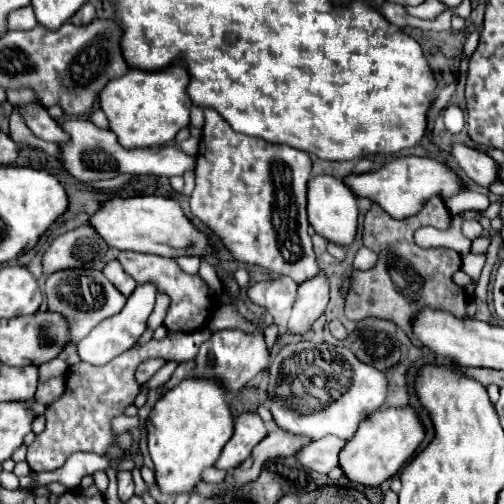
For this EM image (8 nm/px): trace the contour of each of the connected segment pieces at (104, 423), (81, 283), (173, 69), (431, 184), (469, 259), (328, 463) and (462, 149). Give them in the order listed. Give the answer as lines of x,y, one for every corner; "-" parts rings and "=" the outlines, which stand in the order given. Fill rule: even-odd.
200,328
196,332
168,332
162,340
150,340
146,344
136,344
132,350
120,354
112,362
104,366
92,366
78,362
66,372
66,390
64,394
46,408
46,430
36,436
36,440
28,446
26,462
32,472
52,472
64,466
72,452
94,452
98,456
106,456
110,446
118,446
122,452
128,452
134,444
130,432
116,434
112,430
112,418
122,414
128,404
132,404
140,392
140,384
134,378
134,372
140,362
148,358
174,358
176,362
188,362
196,358
196,352
204,340
208,340
212,332
208,328
=
70,268
50,274
44,292
48,298
48,310
66,316
70,322
72,342
80,342
96,324
118,314
126,304
126,296
116,290
116,286
112,286
112,282
100,270
92,268
=
178,62
158,70
146,72
130,68
124,76
110,80
100,96
98,104
100,110
106,114
110,130
118,136
124,148
148,148
148,146
162,146
172,142
180,128
188,126
190,120
190,106
186,86
188,86
188,72
=
402,156
388,164
384,164
376,172
364,172
364,174
350,174
344,178
344,184
354,192
358,198
368,198
374,204
378,204
384,212
388,212
392,218
408,218
426,204
430,196
442,196
448,198
460,190
464,190
462,180
442,162
432,158
418,158
418,156
=
469,253
465,257
462,256
461,269
468,274
472,280
477,281
480,277
482,268
486,262
486,254
=
326,436
322,440
310,442
302,452
298,452
298,460
302,466
328,474
332,468
338,466
338,454
344,448
344,440
336,436
=
452,144
450,154
456,164
464,170
464,174
476,184
490,186
494,180
498,180
498,164
490,156
464,144

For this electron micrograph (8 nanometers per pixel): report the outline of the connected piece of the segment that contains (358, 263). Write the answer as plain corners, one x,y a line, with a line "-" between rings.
360,248
354,262
352,262
352,266
358,268
358,270
368,270
374,264
376,264
376,254
372,250
368,250
368,248

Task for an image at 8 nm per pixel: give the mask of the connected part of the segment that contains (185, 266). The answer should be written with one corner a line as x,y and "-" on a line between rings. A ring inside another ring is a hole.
182,256
176,260
180,270
184,270
186,274
198,274
198,268
200,268
200,260
198,258
190,258
190,256

